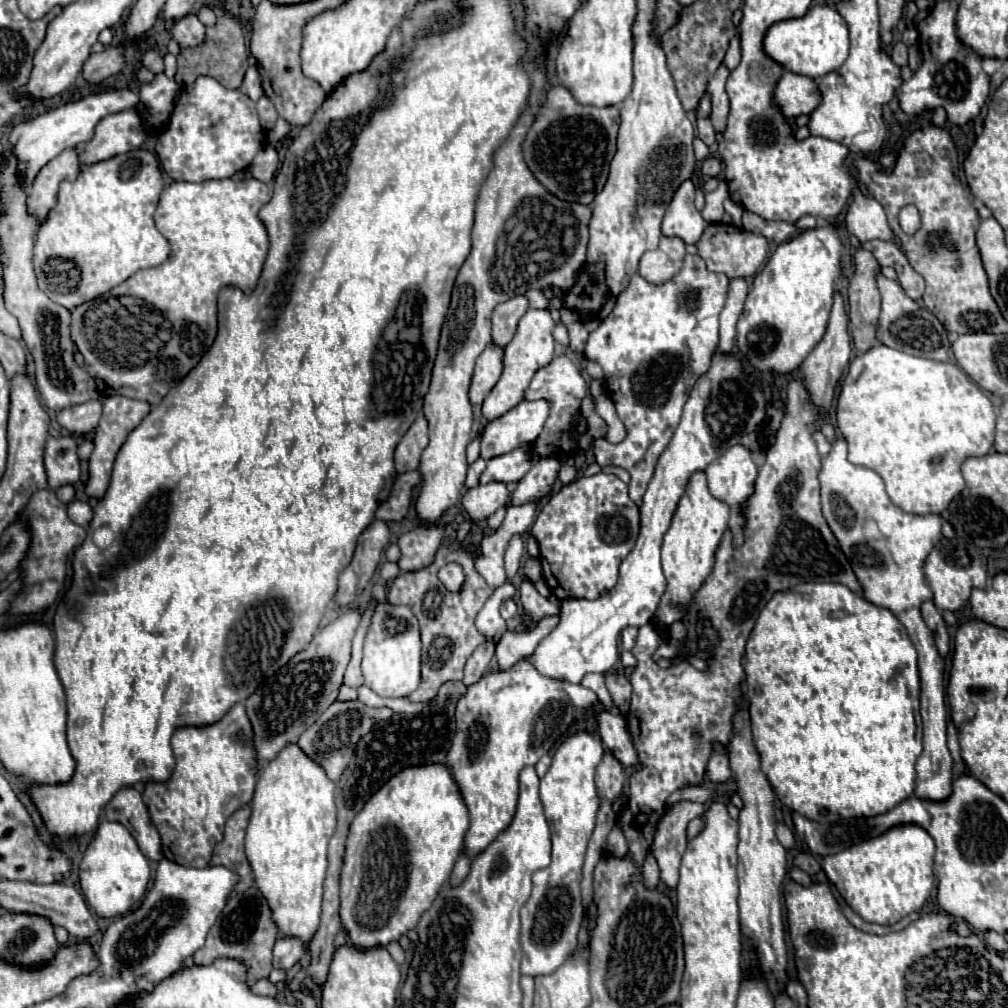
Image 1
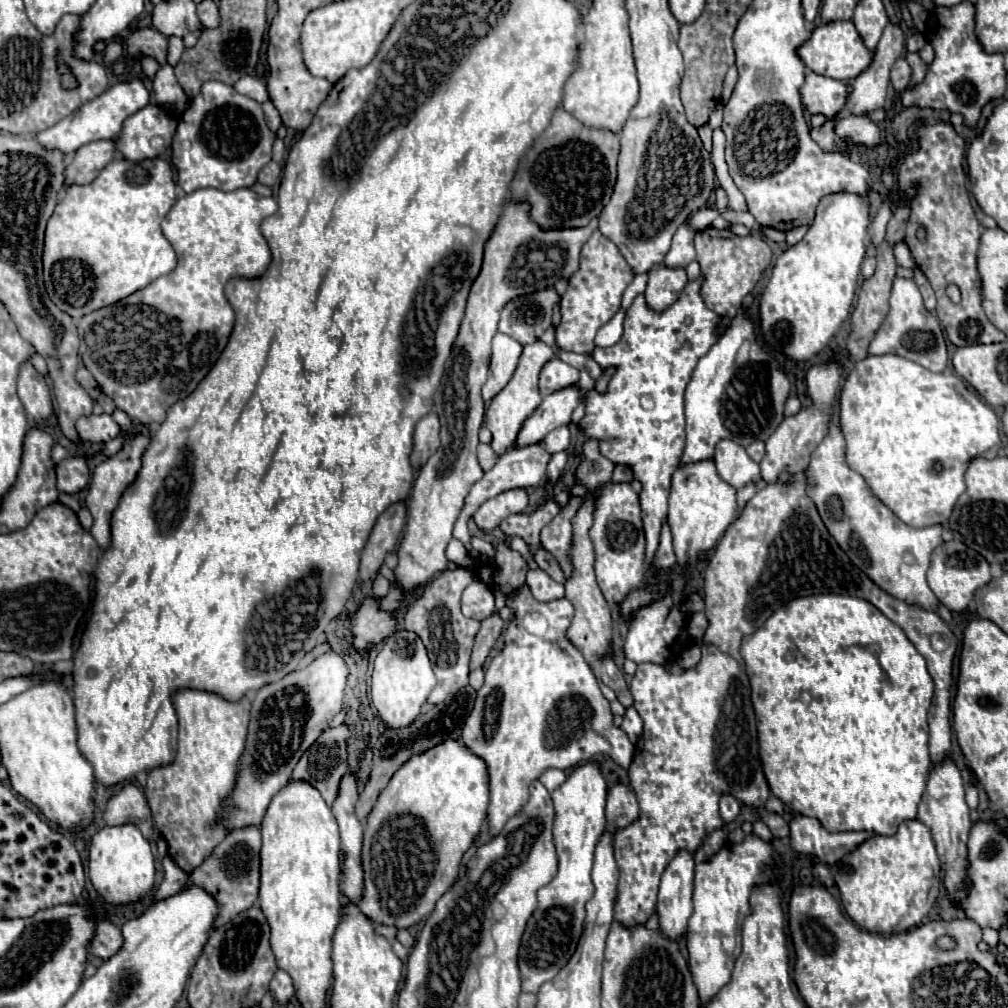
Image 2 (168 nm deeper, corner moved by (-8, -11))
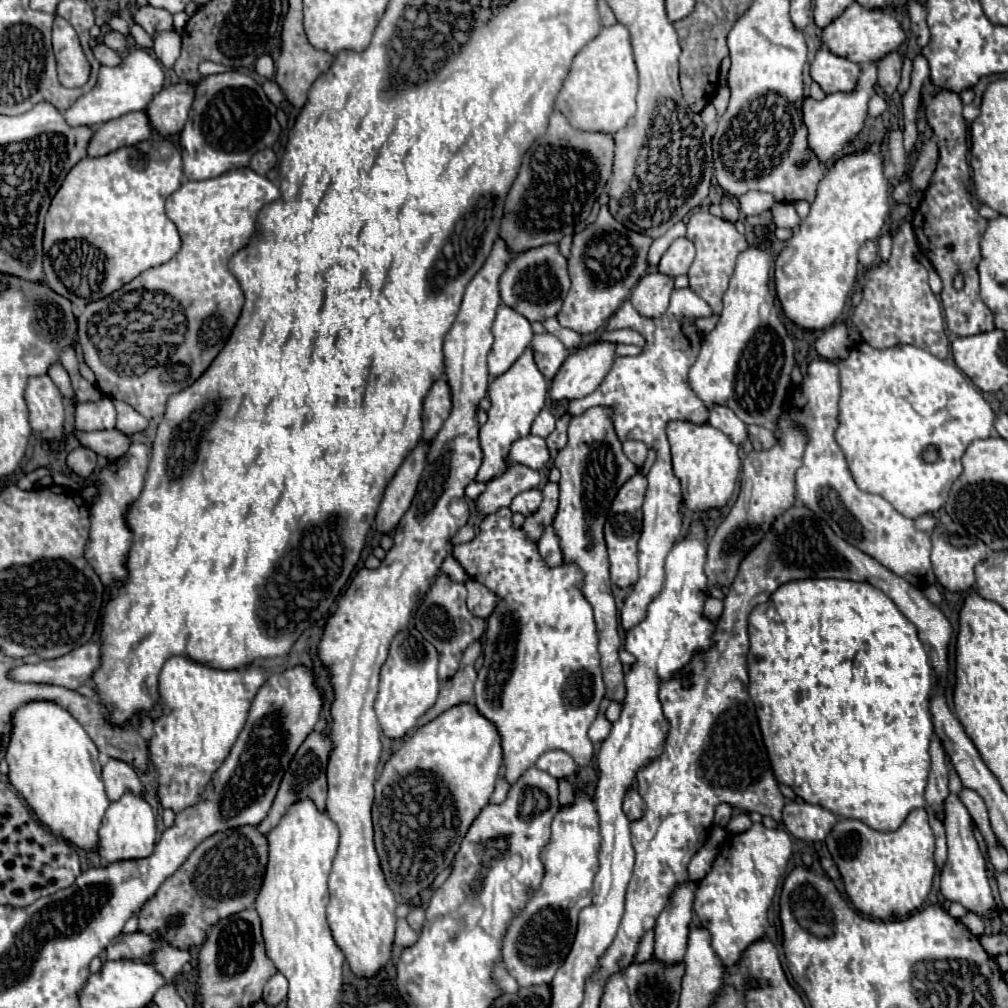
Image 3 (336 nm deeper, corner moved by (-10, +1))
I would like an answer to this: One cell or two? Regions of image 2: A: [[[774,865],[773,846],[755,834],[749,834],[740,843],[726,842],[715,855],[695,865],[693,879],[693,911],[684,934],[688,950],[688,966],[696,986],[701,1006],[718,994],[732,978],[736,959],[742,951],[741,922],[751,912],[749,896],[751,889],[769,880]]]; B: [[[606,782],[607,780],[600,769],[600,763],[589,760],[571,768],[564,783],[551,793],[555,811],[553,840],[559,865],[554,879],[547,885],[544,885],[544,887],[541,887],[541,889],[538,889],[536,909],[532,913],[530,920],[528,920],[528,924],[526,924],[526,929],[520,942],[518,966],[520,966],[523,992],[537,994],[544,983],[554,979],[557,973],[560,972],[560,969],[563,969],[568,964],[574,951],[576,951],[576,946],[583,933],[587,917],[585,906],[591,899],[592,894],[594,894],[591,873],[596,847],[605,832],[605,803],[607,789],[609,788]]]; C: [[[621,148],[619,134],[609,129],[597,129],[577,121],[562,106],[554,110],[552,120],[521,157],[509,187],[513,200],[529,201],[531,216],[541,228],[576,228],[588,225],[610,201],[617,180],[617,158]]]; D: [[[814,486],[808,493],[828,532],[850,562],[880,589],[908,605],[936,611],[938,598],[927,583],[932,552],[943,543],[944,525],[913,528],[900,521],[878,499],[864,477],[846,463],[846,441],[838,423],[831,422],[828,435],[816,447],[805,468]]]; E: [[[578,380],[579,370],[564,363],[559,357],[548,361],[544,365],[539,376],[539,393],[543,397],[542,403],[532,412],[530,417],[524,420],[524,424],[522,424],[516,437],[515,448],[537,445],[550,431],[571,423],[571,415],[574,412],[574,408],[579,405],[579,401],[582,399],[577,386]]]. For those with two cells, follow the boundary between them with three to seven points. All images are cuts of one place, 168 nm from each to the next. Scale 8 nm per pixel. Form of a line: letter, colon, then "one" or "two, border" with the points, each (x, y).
A: one
B: one
C: one
D: one
E: two, border (576, 385), (571, 384), (560, 388), (543, 398)

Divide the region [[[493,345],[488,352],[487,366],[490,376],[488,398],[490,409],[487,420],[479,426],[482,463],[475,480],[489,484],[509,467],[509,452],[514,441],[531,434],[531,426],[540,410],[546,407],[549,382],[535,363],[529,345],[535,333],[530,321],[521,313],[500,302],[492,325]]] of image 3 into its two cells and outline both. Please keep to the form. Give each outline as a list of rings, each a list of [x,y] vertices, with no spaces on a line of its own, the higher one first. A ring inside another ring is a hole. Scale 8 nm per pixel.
[[[501,302],[492,325],[492,334],[494,341],[487,358],[490,379],[508,371],[535,335],[526,317]]]
[[[533,349],[522,352],[512,367],[502,375],[490,379],[488,398],[490,409],[487,420],[479,426],[479,442],[482,449],[482,463],[475,480],[489,484],[494,477],[501,476],[509,467],[509,452],[514,441],[531,434],[531,426],[540,410],[546,407],[549,382],[540,373],[535,363]]]

